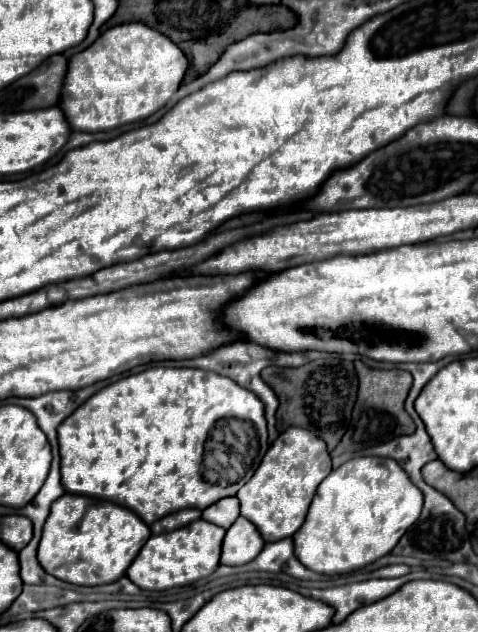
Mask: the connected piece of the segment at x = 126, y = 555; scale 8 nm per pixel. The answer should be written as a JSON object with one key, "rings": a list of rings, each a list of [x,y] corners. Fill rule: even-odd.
{"rings":[[[64,494],[52,504],[50,518],[44,524],[42,540],[38,546],[40,566],[70,584],[78,586],[100,586],[122,578],[152,536],[148,524],[144,524],[132,510],[114,502]]]}

